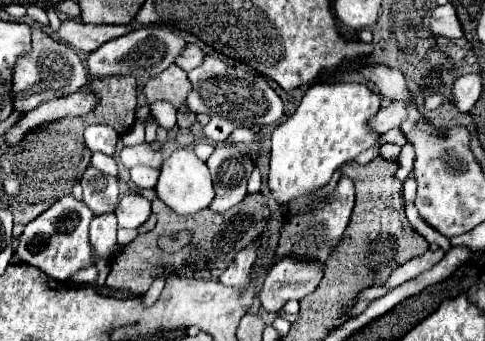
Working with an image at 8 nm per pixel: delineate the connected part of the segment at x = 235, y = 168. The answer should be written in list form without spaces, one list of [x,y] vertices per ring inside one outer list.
[[[220,145],[214,149],[206,161],[214,177],[214,201],[210,211],[224,213],[234,205],[242,203],[246,197],[246,183],[254,169],[254,163],[244,147],[238,145]]]

